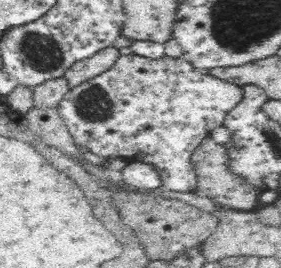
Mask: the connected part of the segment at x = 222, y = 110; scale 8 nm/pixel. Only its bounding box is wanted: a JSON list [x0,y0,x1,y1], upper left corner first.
[58,53,241,193]

